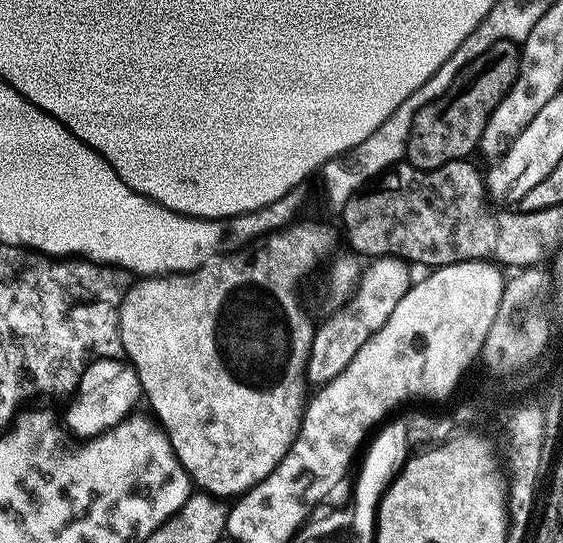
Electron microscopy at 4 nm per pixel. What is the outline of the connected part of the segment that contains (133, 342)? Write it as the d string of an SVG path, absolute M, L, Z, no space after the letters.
M301 219L301 229L292 229L290 224L286 225L283 229L278 229L276 233L268 233L266 237L262 237L253 242L252 245L247 245L243 249L236 249L234 253L224 252L218 256L212 257L207 263L203 263L203 267L199 267L194 273L167 273L159 277L147 277L142 276L133 286L126 288L121 300L121 342L125 348L124 356L127 359L128 364L136 370L139 377L139 383L141 384L141 391L144 400L149 400L149 405L152 416L156 418L165 434L169 436L169 442L173 449L177 452L177 457L181 460L181 466L188 471L192 484L196 486L198 490L204 491L218 499L236 499L241 496L242 493L248 493L254 485L258 485L263 479L267 479L267 475L271 475L271 471L275 471L275 467L283 459L283 455L289 453L289 449L293 446L293 440L296 439L298 431L301 429L301 416L305 413L305 407L307 404L307 378L305 376L305 368L309 365L309 352L313 346L313 335L315 332L315 321L309 318L309 313L305 310L305 305L301 302L301 280L304 279L308 273L313 273L317 269L317 264L320 261L325 261L333 253L333 248L337 248L339 245L339 237L329 237L329 227L327 229L321 229L321 221L318 225L306 225L304 220Z

